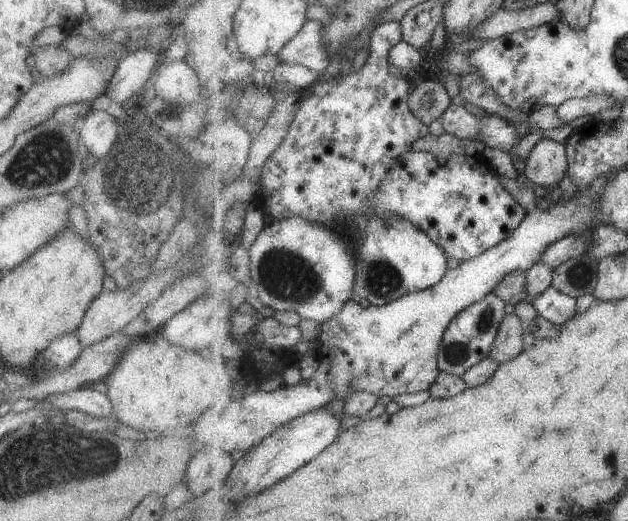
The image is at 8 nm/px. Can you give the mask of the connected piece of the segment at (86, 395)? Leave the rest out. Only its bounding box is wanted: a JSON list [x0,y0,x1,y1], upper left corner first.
[43,388,114,419]

